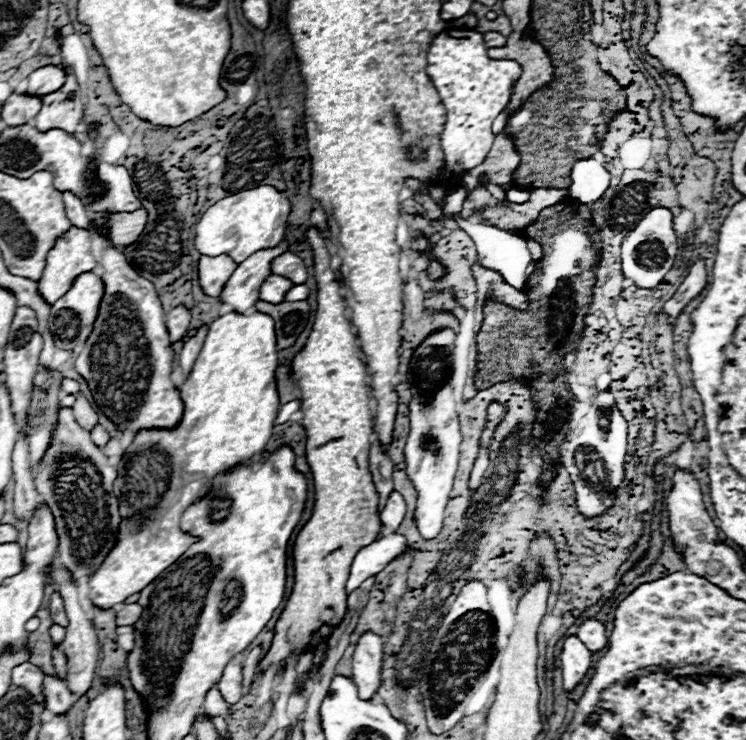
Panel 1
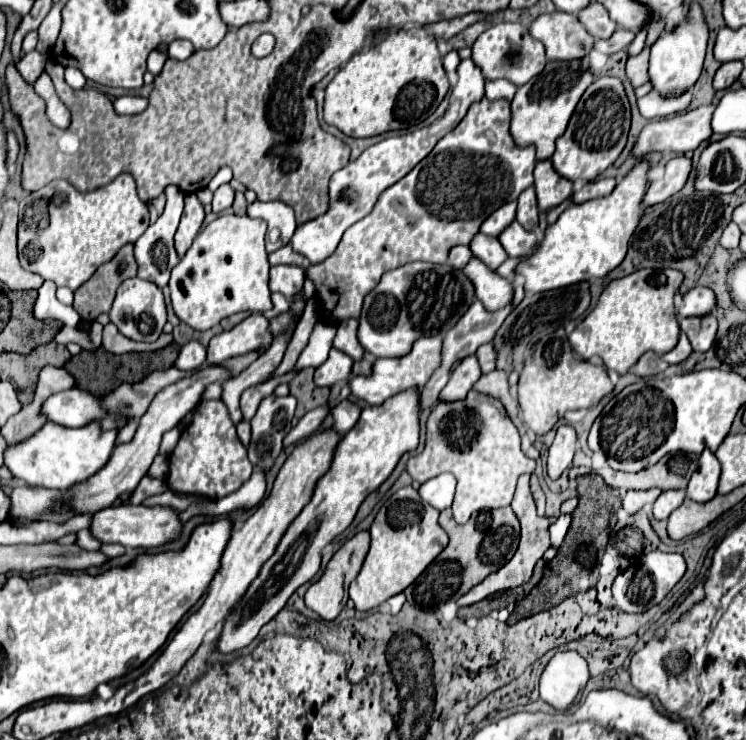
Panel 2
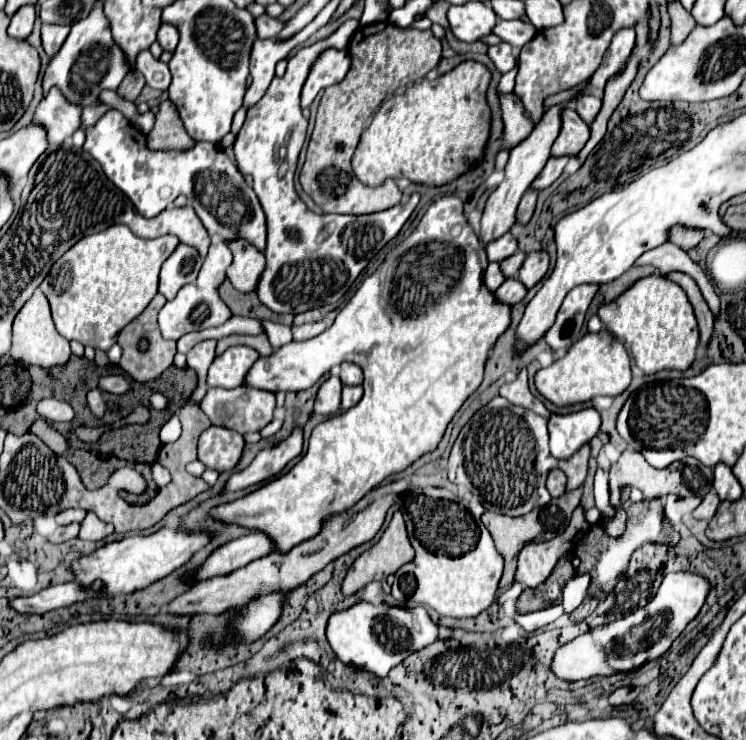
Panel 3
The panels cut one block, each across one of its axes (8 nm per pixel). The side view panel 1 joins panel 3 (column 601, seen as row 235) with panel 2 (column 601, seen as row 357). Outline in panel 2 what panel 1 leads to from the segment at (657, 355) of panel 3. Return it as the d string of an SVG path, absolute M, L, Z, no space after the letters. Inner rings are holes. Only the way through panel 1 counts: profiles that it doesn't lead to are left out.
M638 270L630 276L612 280L602 292L596 308L570 334L570 344L580 358L588 360L600 356L608 370L626 374L638 358L654 350L658 354L670 352L678 344L678 320L674 310L674 292L682 284L678 270Z

